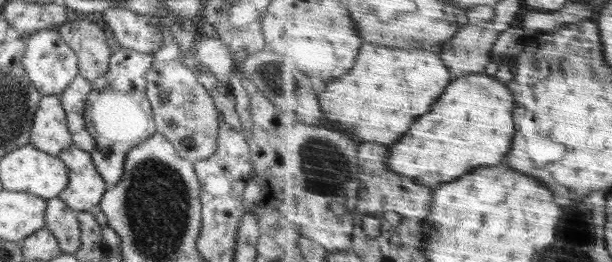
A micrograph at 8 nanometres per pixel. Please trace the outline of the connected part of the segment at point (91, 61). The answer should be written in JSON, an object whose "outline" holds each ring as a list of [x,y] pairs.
{"outline":[[[82,17],[78,21],[66,21],[57,31],[78,55],[78,75],[94,82],[105,75],[112,51],[101,27]]]}

